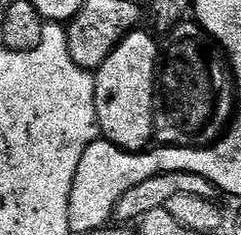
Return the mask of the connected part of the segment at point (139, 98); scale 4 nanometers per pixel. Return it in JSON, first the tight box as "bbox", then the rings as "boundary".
{"bbox":[94,28,160,150],"boundary":[[[144,28],[127,34],[106,56],[106,60],[94,72],[94,104],[96,124],[103,141],[113,142],[120,150],[140,150],[154,138],[152,125],[156,115],[156,63],[160,46]]]}

